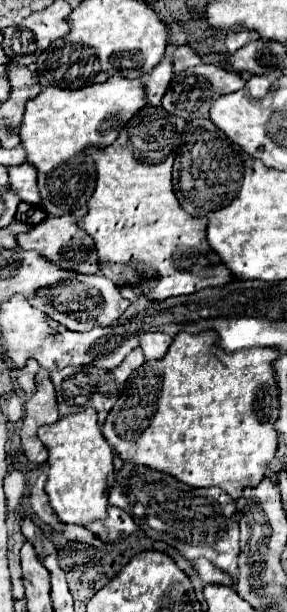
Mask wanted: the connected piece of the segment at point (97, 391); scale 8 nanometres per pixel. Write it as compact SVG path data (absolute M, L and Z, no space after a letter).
M136 347L116 369L112 371L104 371L104 369L98 369L98 367L92 367L92 365L82 365L82 367L66 367L66 369L58 369L58 367L52 367L50 369L50 379L52 379L52 385L56 389L56 399L58 399L58 413L60 417L62 415L70 415L70 413L78 413L78 411L84 411L84 409L96 409L98 411L98 421L104 423L106 421L106 415L108 411L114 407L116 399L118 399L118 393L122 389L122 385L126 383L126 379L130 377L130 373L140 367L144 363L144 355L142 355L142 349Z

